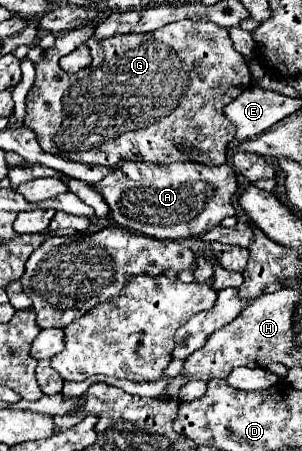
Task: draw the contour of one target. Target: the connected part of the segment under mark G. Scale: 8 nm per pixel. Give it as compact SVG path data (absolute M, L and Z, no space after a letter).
M186 19L186 21L170 23L168 27L156 29L148 35L128 33L128 35L112 35L108 39L94 39L92 37L92 25L84 25L80 29L60 33L56 37L56 43L84 43L90 49L92 63L86 69L82 69L74 75L66 73L66 71L60 71L58 59L64 53L62 53L60 45L54 45L50 49L46 49L42 61L34 65L36 67L36 81L34 81L34 85L32 85L32 89L26 97L24 127L30 127L36 133L38 143L42 145L42 149L46 153L60 155L62 159L68 159L68 161L78 161L78 163L86 163L86 165L102 165L102 167L114 167L120 161L144 161L144 163L154 163L154 165L170 165L170 163L176 163L176 161L196 161L194 155L188 155L188 149L194 147L194 149L198 149L198 163L204 163L204 165L224 165L226 163L226 149L228 149L228 143L234 139L236 127L224 117L222 109L224 109L226 103L230 103L234 97L238 97L252 83L252 75L248 71L248 65L246 65L244 57L240 53L236 53L234 47L232 47L228 29L218 27L216 23L212 23L208 19Z

